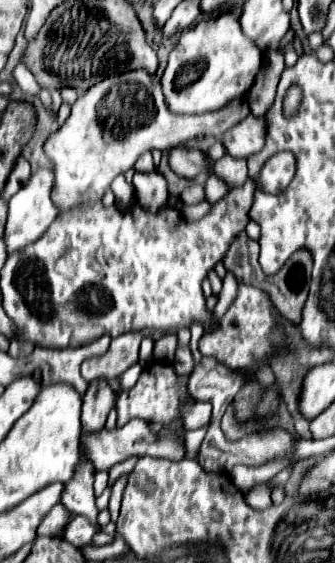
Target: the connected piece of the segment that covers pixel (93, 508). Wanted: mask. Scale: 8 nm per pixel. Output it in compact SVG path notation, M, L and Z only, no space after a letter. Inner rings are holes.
M85 459L85 463L77 469L77 475L69 483L65 483L61 503L69 507L71 513L87 517L95 525L97 532L101 532L101 526L97 523L99 509L93 497L93 473L95 473L95 467Z

